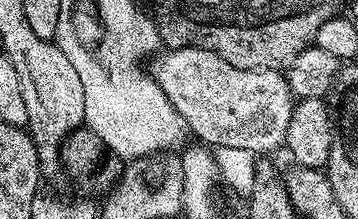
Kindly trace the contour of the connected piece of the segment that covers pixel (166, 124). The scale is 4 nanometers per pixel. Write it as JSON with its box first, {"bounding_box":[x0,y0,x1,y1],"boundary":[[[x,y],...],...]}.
{"bounding_box":[65,45,187,160],"boundary":[[[81,45],[73,47],[65,56],[67,61],[71,61],[71,65],[75,65],[75,73],[79,73],[79,82],[83,85],[85,123],[122,160],[165,153],[173,149],[176,143],[184,141],[187,128],[183,117],[179,117],[179,113],[171,105],[171,101],[167,101],[163,89],[159,89],[157,83],[149,85],[145,81],[137,81],[135,87],[115,87],[111,83],[99,85],[95,75],[87,71]]]}

